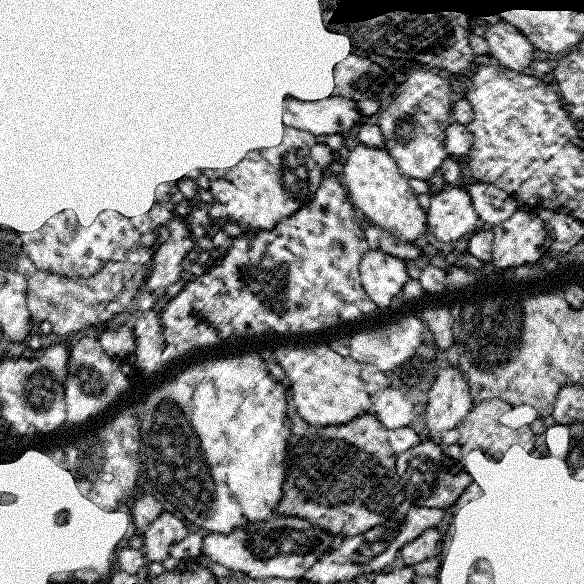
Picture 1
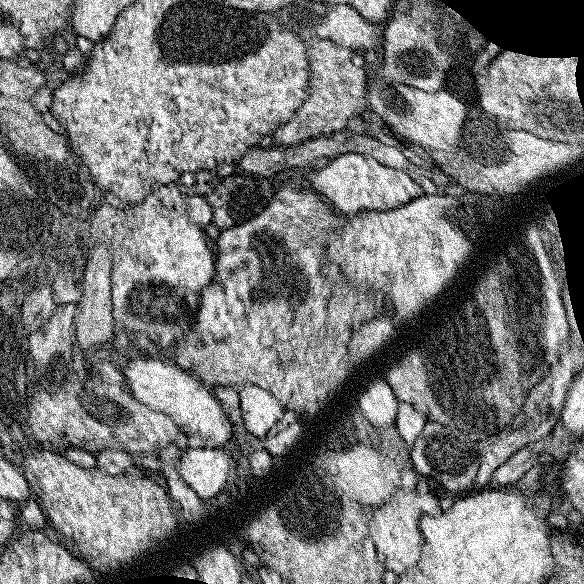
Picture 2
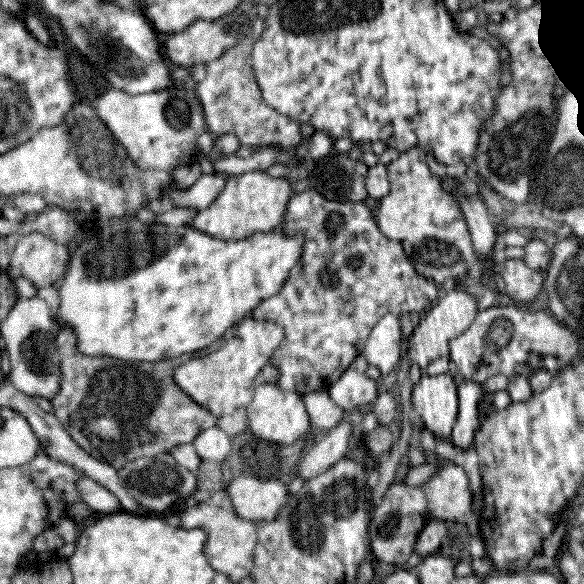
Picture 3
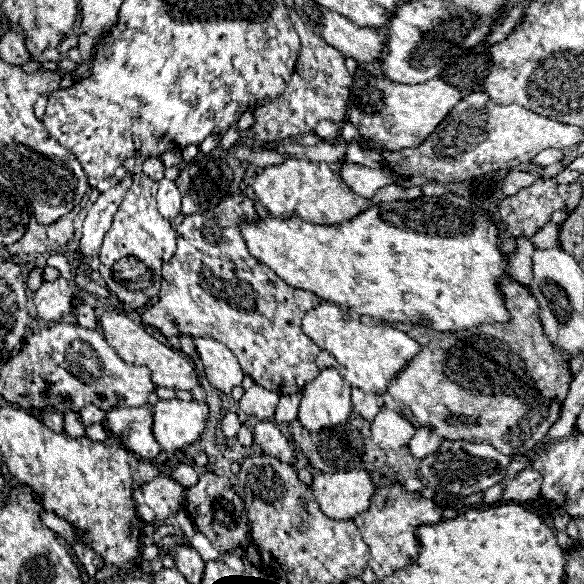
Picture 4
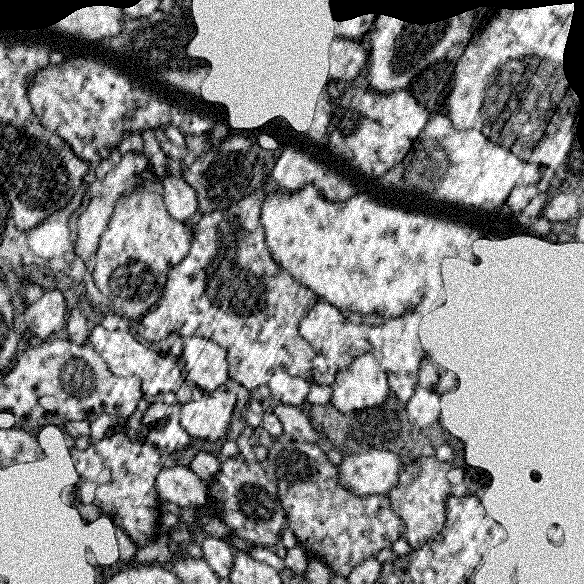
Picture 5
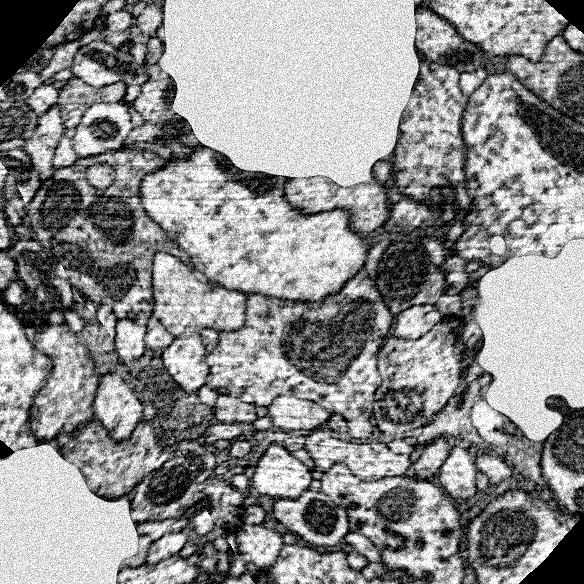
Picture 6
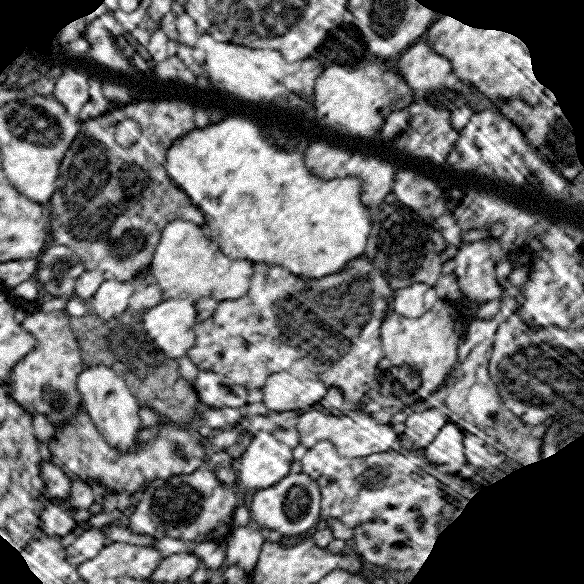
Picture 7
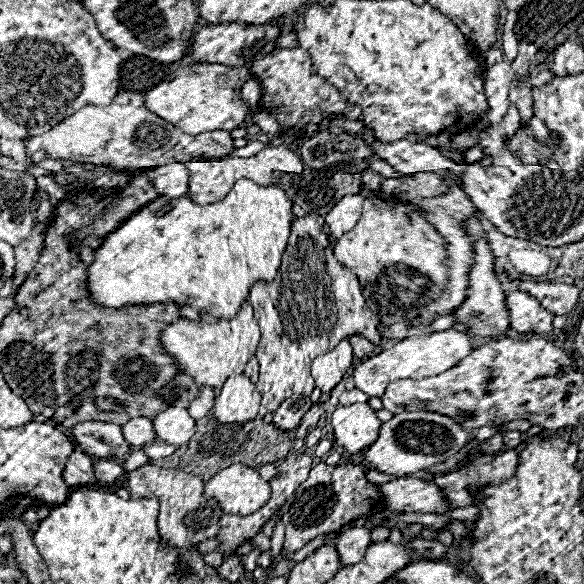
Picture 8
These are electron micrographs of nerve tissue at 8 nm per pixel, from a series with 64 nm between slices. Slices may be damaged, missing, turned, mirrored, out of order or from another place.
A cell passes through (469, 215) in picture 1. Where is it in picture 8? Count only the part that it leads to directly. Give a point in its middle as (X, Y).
(354, 425)

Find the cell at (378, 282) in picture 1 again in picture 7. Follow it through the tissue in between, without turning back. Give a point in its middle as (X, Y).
(282, 391)

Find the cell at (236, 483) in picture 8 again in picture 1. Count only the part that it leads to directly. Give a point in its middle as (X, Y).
(449, 401)

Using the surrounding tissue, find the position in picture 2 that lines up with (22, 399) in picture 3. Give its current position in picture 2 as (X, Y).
(563, 356)

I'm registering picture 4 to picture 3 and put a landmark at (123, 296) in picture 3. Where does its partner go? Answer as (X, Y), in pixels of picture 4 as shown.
(453, 258)

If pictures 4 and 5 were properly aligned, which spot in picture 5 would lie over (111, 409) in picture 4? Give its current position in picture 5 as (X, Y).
(100, 421)

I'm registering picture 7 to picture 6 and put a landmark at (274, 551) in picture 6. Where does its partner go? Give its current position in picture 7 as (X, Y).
(255, 547)

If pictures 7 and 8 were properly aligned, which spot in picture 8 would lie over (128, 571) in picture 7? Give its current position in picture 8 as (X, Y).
(319, 581)

